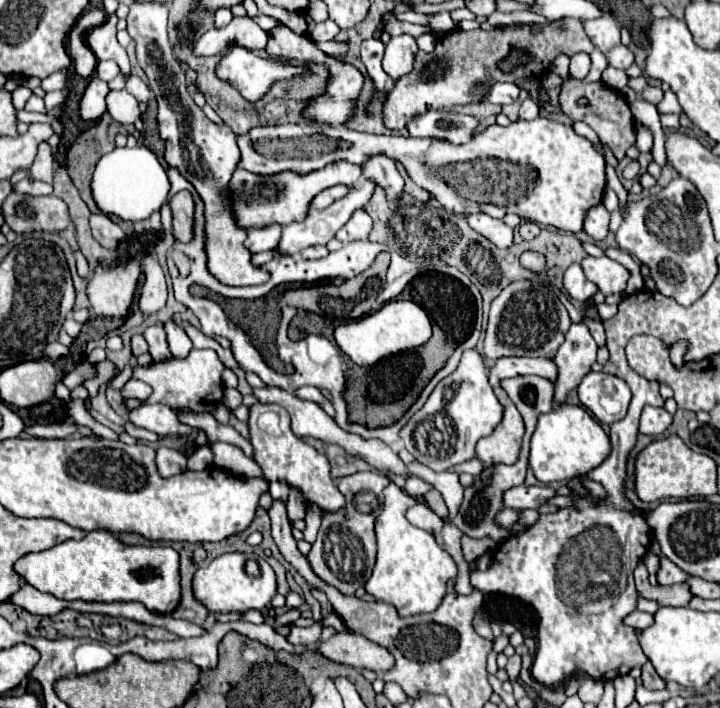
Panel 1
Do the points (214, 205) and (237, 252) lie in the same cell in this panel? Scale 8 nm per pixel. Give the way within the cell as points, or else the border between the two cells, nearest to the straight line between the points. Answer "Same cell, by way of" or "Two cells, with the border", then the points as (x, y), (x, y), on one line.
Same cell, by way of (235, 244)

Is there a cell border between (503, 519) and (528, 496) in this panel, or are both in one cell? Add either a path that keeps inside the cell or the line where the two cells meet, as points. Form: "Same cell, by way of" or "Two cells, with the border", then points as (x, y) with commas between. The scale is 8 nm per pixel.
Two cells, with the border (504, 508), (510, 507), (513, 509), (522, 510)

